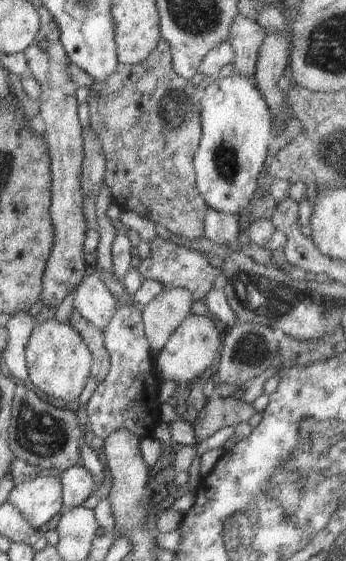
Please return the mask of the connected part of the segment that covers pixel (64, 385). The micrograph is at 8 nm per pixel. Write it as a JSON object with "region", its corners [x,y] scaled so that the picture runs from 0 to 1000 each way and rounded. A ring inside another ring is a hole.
{"region":[[[159,565],[130,570],[127,574],[98,579],[90,601],[75,619],[75,647],[84,665],[84,684],[92,690],[110,690],[136,704],[153,704],[182,715],[223,715],[234,697],[246,693],[246,683],[257,676],[269,633],[234,597],[205,583],[197,574],[173,574]]]}

